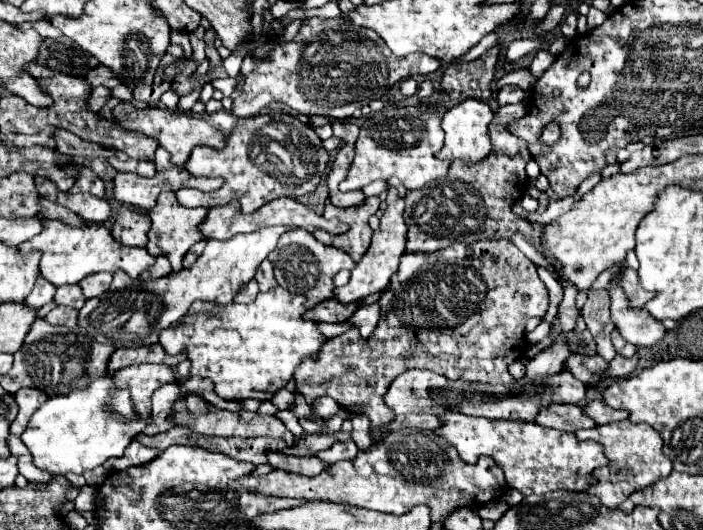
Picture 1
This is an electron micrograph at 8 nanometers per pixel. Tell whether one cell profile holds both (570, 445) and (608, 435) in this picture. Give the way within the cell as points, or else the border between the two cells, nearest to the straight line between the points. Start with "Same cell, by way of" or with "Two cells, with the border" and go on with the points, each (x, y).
Two cells, with the border (586, 492), (596, 479), (593, 475), (595, 469), (610, 463), (605, 455), (604, 448), (599, 443)

